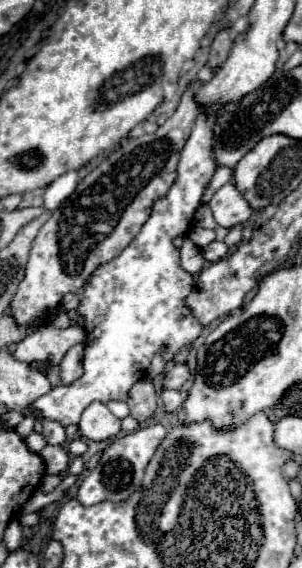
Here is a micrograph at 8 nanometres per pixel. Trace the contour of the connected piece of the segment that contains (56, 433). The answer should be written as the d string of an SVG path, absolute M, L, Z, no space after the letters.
M42 419L42 423L44 423L44 435L46 435L48 443L52 443L52 445L66 443L66 433L60 423L54 423L52 419Z

